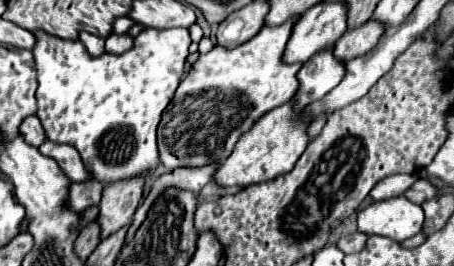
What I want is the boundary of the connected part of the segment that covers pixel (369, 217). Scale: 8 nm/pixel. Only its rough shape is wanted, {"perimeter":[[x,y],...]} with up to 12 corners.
{"perimeter":[[403,195],[359,211],[361,233],[405,241],[423,229]]}

